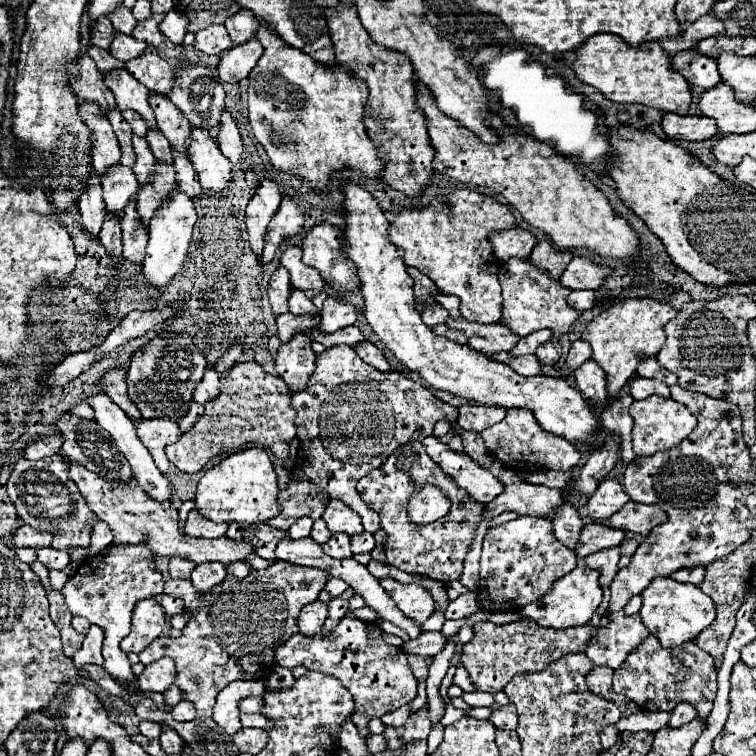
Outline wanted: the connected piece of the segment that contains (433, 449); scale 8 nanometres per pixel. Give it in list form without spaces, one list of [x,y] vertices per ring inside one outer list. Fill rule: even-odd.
[[[433,435],[425,437],[423,441],[425,451],[429,457],[445,471],[451,473],[451,477],[457,481],[461,489],[465,489],[473,499],[487,505],[497,495],[503,493],[501,481],[487,469],[483,469],[479,463],[475,463],[469,455],[453,451],[447,443],[441,443]]]

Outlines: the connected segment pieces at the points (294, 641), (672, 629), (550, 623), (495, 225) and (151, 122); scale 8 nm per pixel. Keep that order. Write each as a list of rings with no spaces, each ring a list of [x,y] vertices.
[[[351,611],[341,619],[341,623],[329,635],[301,635],[295,633],[281,649],[275,653],[275,663],[287,669],[305,665],[309,671],[321,671],[337,677],[355,699],[355,713],[351,721],[359,729],[361,737],[369,737],[369,721],[391,713],[417,695],[417,679],[413,677],[407,657],[399,647],[387,645],[383,641],[383,631],[377,623],[367,623],[351,615]]]
[[[671,577],[653,579],[649,589],[645,589],[645,593],[641,597],[643,597],[643,607],[641,607],[639,615],[645,623],[645,627],[649,629],[649,633],[655,635],[665,649],[673,649],[687,641],[693,641],[715,619],[713,601],[699,587],[695,587],[691,583],[679,583]]]
[[[577,565],[569,575],[561,577],[549,595],[545,595],[541,601],[533,601],[525,605],[521,611],[525,617],[537,621],[541,627],[553,627],[553,629],[567,629],[589,623],[593,613],[597,611],[599,603],[603,599],[603,591],[599,587],[599,571],[589,569],[587,565]]]
[[[455,189],[451,193],[435,197],[423,209],[403,209],[389,225],[389,239],[405,251],[405,265],[417,267],[427,275],[443,293],[457,295],[461,299],[461,315],[477,323],[499,323],[501,321],[501,285],[497,279],[497,259],[493,257],[493,247],[487,241],[491,231],[513,229],[515,217],[509,205],[471,189]]]
[[[113,69],[103,75],[103,81],[115,95],[119,109],[133,109],[147,121],[147,127],[155,127],[155,115],[149,107],[149,89],[133,79],[127,69]]]

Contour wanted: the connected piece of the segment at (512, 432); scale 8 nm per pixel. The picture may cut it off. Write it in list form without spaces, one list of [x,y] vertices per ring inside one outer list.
[[[507,409],[505,419],[485,429],[481,437],[485,439],[485,445],[489,447],[491,455],[499,459],[503,465],[515,469],[517,473],[545,471],[545,469],[567,471],[567,469],[573,469],[581,459],[575,445],[569,445],[569,441],[561,437],[553,437],[551,433],[545,433],[541,425],[537,425],[533,413],[529,413],[527,409]]]

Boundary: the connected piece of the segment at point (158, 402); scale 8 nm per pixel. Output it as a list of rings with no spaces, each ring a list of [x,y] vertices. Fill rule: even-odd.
[[[179,313],[163,321],[159,327],[161,333],[155,335],[141,349],[137,349],[131,357],[127,369],[129,397],[137,403],[143,419],[161,417],[161,419],[179,421],[189,409],[193,391],[207,367],[207,359],[203,351],[195,345],[195,339],[179,329]]]

